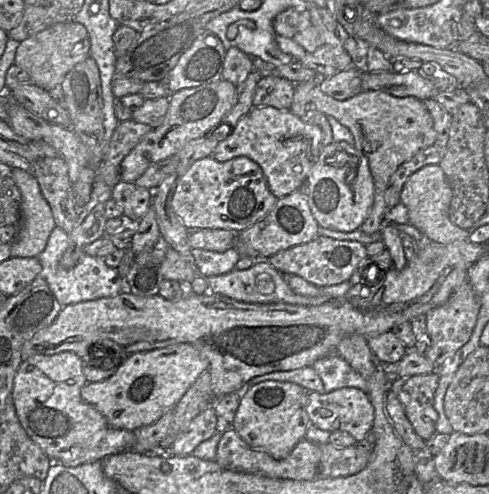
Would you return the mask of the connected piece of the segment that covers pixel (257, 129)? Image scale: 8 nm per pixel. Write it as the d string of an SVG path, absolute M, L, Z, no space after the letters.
M254 107L238 121L228 137L216 146L210 156L219 162L239 156L250 158L261 167L271 193L279 199L303 188L319 156L321 140L321 129L303 122L289 108Z

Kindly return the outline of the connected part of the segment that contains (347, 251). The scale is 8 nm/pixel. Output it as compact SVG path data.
M318 236L308 243L278 252L265 261L284 275L296 275L317 287L326 287L350 281L355 269L367 257L366 246L360 242Z

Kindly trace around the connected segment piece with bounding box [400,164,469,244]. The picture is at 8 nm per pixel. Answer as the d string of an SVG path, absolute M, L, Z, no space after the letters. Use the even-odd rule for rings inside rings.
M439 164L426 165L414 172L405 182L400 203L408 209L409 223L416 227L428 241L450 244L468 239L468 230L454 225L449 218L452 189Z

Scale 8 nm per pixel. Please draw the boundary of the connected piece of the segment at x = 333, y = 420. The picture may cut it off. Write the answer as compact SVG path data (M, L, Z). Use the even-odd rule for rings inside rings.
M346 387L331 392L308 393L307 413L310 422L315 427L329 432L345 431L356 440L356 444L372 446L371 429L374 420L374 407L367 393L358 388ZM321 409L328 409L332 412L329 417L322 417Z

